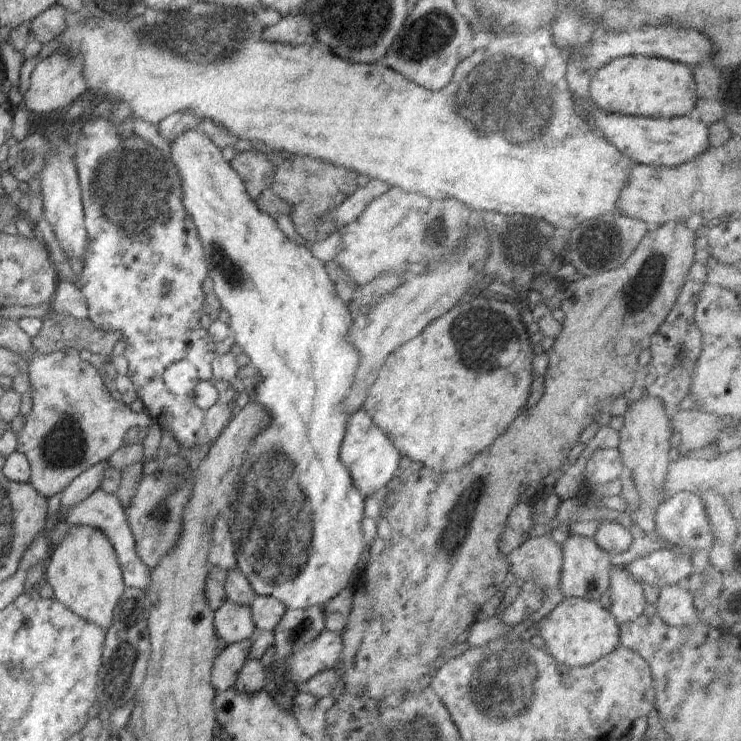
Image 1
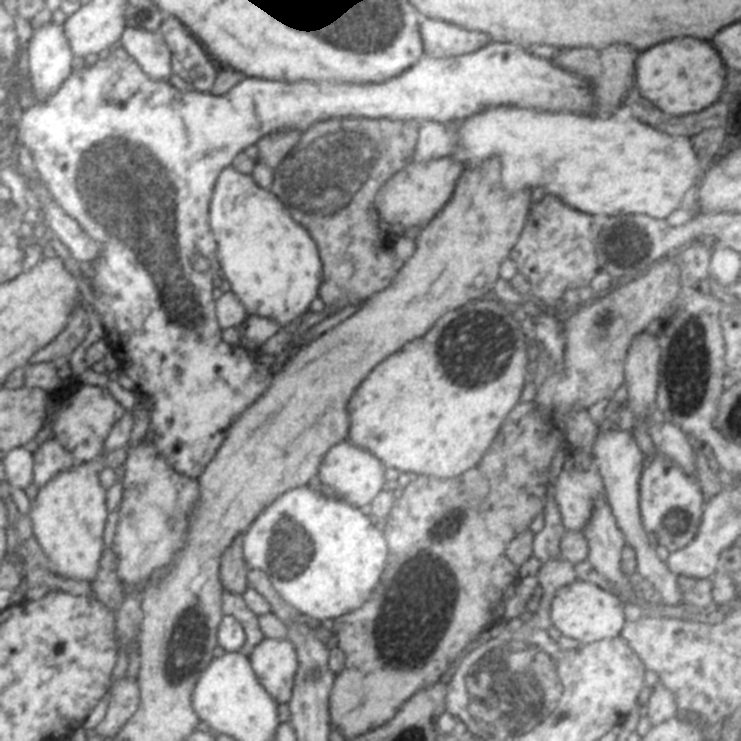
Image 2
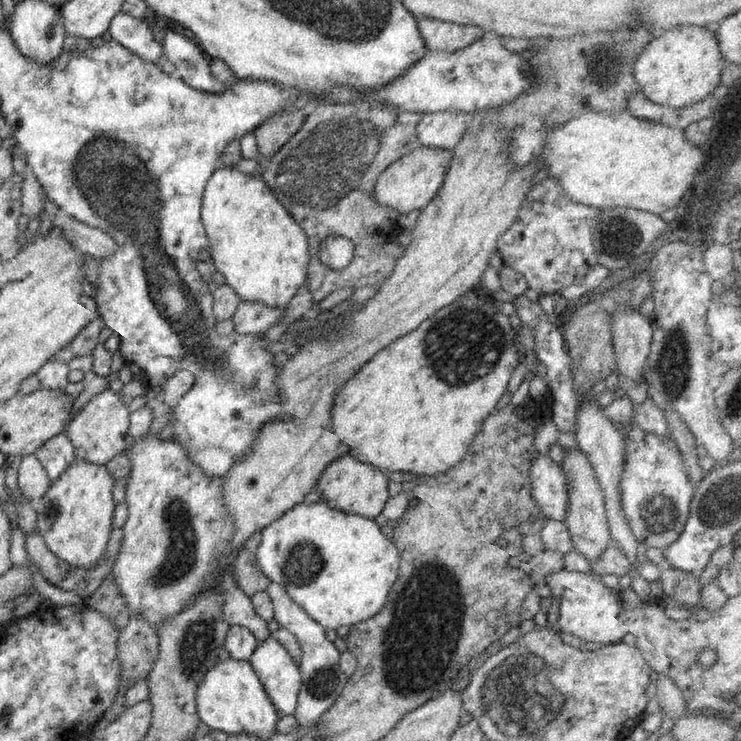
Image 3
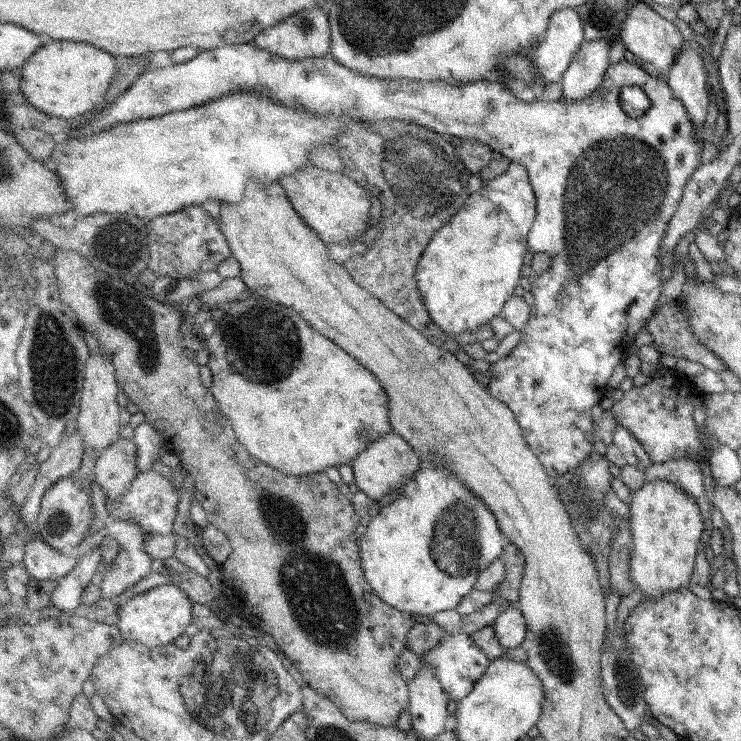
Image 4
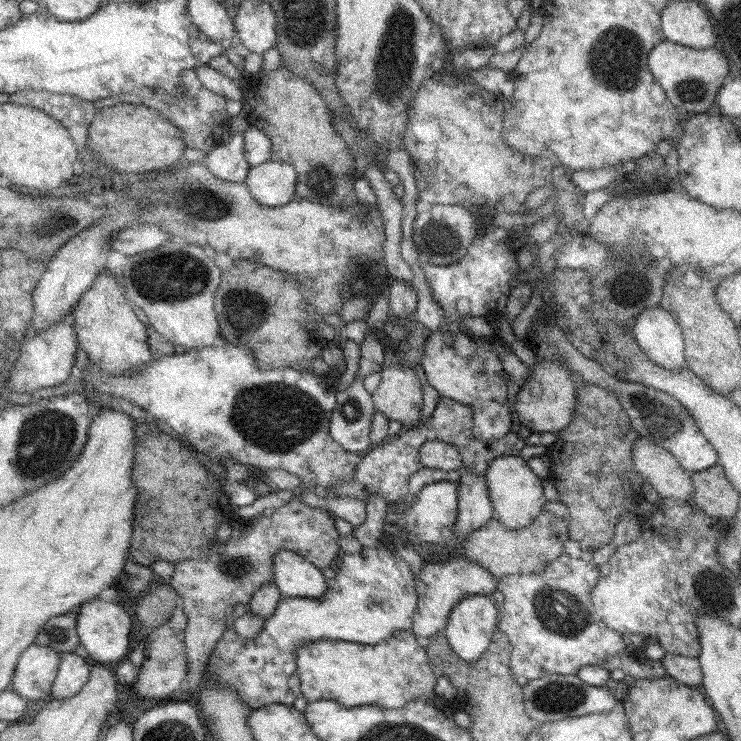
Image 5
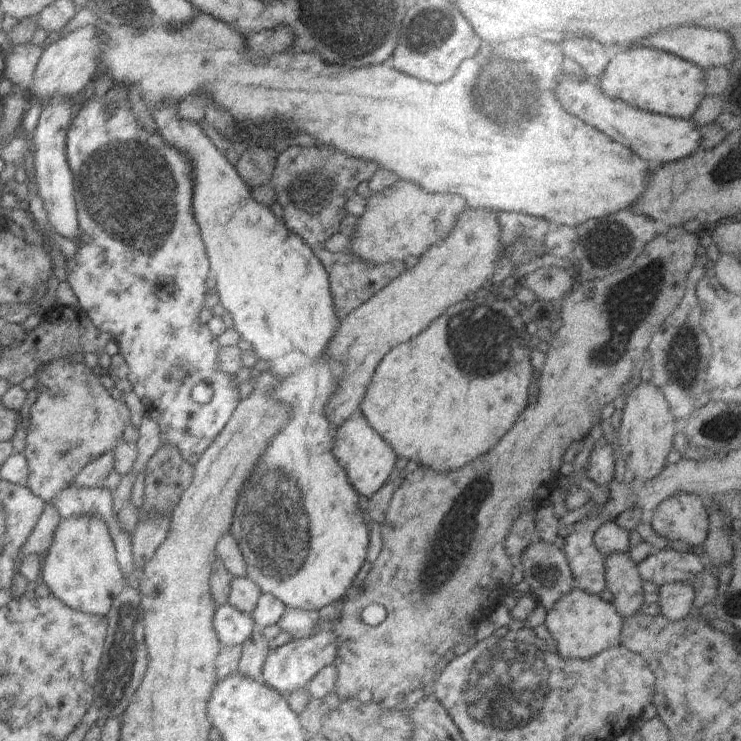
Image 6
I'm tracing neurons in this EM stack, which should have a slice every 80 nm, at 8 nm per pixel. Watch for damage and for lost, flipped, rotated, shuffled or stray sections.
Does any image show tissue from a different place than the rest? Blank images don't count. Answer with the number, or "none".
5

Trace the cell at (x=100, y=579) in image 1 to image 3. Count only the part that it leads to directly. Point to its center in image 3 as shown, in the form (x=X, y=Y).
(x=76, y=517)

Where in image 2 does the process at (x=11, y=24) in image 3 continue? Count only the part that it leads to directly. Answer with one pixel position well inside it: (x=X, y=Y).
(x=50, y=54)

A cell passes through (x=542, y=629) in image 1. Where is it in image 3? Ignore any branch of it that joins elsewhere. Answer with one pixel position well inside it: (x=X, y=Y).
(x=596, y=614)

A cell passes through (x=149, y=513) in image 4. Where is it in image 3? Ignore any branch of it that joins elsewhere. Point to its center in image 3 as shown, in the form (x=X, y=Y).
(x=547, y=482)

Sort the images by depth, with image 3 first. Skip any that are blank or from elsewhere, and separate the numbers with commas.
3, 2, 4, 6, 1

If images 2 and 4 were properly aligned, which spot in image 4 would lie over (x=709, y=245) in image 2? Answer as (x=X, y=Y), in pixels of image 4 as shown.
(x=31, y=245)

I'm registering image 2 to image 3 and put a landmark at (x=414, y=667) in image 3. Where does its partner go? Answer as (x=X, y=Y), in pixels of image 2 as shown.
(x=404, y=661)

